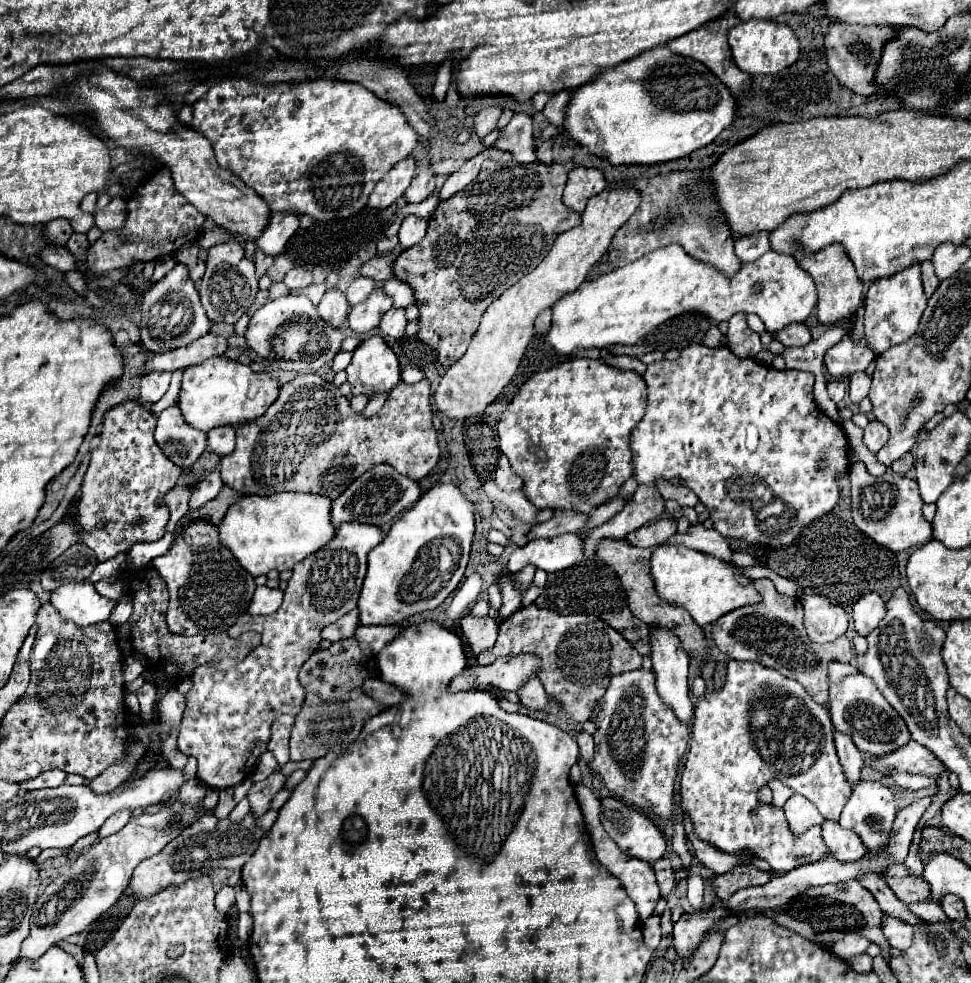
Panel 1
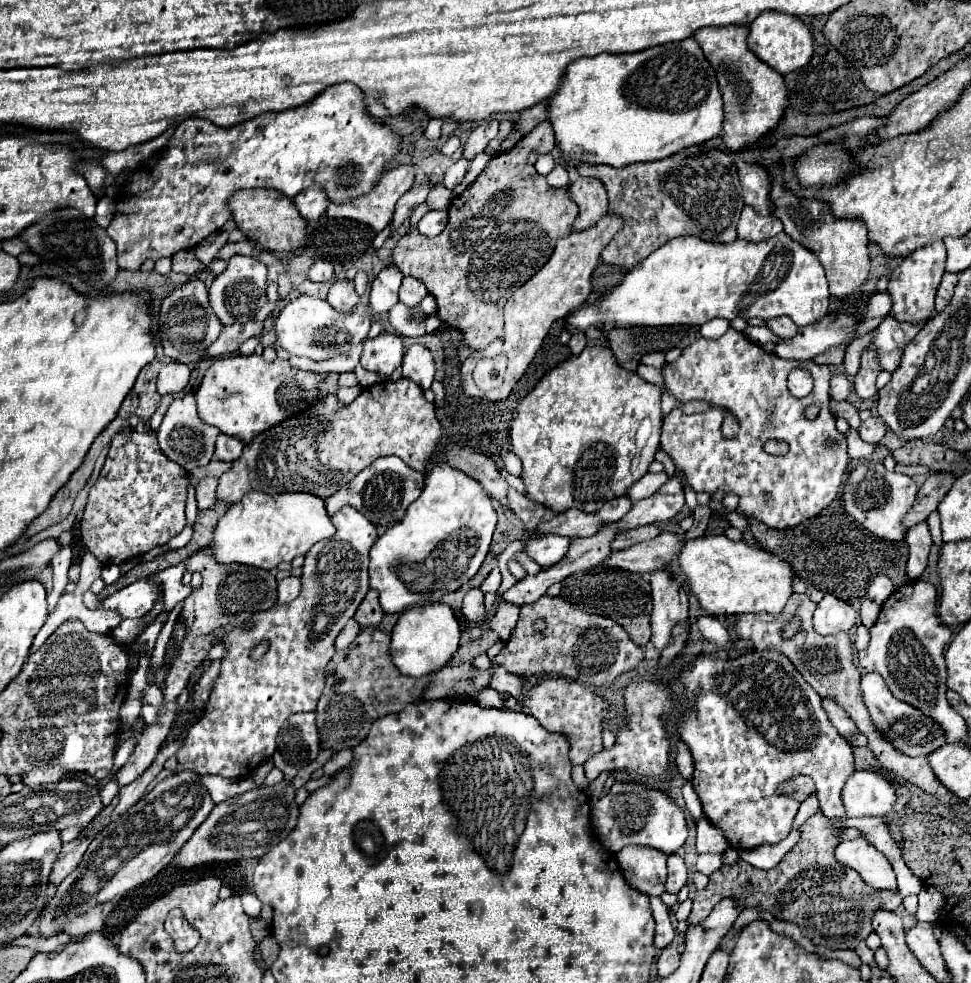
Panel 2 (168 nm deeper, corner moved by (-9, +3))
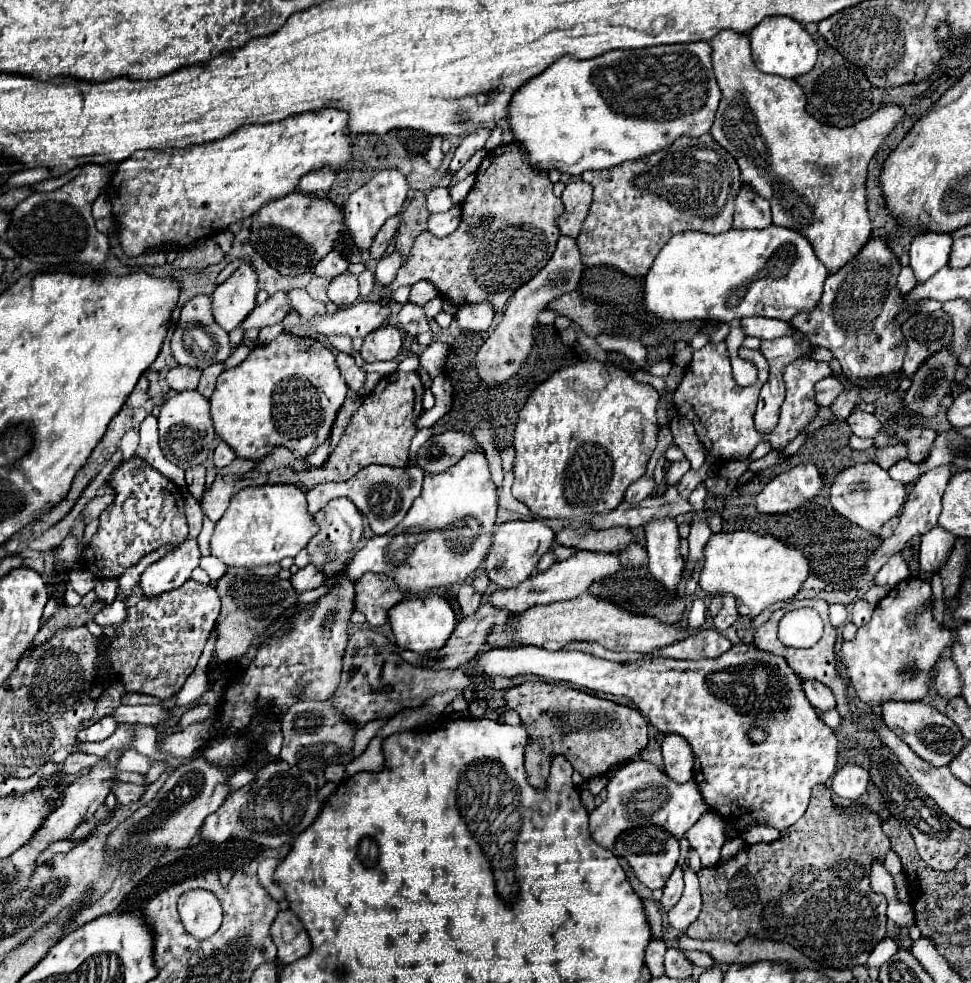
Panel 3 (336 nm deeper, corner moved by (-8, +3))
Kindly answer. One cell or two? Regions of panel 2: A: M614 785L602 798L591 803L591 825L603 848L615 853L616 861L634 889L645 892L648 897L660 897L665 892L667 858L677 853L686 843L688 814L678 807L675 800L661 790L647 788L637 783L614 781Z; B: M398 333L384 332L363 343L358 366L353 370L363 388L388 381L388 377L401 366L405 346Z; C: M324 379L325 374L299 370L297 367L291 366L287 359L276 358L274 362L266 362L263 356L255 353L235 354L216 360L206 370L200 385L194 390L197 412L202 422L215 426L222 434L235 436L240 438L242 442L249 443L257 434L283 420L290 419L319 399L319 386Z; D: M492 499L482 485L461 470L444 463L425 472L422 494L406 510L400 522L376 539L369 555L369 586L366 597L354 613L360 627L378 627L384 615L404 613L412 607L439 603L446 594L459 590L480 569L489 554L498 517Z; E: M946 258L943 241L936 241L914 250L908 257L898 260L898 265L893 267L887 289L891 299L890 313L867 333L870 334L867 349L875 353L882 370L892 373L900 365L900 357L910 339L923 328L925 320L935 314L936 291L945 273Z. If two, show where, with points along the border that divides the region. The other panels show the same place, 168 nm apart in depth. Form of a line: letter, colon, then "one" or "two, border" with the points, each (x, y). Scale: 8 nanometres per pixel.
A: two, border (615, 853), (622, 847), (631, 844), (648, 845), (659, 849), (667, 855)
B: two, border (359, 365), (362, 365), (369, 371), (380, 373), (387, 379)
C: one
D: two, border (371, 587), (377, 592), (379, 606), (385, 614)
E: two, border (888, 315), (898, 321), (913, 324), (924, 322)

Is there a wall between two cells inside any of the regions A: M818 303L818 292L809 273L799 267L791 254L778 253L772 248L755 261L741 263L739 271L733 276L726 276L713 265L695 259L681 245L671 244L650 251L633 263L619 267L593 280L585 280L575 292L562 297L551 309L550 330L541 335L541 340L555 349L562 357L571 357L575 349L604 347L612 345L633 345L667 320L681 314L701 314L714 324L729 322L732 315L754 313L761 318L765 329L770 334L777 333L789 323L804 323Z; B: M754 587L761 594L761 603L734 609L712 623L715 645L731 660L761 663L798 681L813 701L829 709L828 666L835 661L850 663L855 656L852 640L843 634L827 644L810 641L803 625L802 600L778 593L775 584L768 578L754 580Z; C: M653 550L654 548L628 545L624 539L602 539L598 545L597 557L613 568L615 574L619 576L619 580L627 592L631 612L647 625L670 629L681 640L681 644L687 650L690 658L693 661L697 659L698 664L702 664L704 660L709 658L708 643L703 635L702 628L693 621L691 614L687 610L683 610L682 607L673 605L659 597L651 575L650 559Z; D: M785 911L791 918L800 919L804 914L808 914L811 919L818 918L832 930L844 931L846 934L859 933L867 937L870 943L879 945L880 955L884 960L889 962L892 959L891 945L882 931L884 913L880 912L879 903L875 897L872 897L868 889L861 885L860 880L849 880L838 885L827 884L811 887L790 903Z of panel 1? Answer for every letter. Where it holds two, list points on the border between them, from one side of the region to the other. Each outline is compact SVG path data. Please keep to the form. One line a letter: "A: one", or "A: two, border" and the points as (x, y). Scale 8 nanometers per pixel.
A: one
B: one
C: one
D: one

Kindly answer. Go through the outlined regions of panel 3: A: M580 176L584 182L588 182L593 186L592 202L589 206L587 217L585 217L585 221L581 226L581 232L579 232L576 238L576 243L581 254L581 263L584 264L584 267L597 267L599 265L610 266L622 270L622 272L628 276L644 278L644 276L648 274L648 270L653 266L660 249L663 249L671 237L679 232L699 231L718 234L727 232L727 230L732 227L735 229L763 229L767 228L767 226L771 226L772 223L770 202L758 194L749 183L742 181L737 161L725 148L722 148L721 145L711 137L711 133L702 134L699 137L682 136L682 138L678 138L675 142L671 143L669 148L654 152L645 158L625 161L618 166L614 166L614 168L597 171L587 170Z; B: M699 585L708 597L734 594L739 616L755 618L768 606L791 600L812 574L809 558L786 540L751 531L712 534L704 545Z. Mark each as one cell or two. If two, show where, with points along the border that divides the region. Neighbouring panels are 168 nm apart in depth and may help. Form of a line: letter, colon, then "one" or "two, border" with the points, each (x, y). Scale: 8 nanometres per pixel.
A: two, border (744, 183), (738, 189), (734, 198), (732, 226)
B: one

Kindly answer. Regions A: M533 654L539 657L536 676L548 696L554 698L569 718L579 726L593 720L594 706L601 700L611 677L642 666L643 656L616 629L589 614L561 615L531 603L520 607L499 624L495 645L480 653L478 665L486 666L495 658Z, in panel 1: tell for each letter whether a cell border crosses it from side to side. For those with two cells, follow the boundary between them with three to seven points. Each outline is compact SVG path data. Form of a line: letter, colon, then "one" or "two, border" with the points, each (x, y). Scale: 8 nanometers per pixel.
A: one

